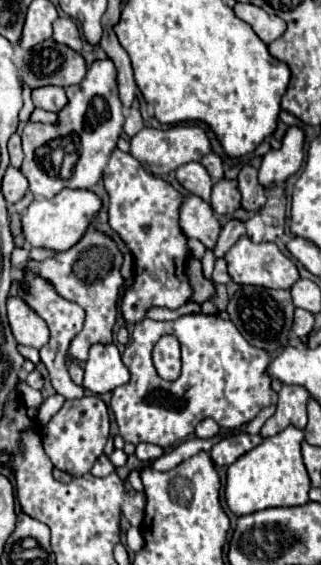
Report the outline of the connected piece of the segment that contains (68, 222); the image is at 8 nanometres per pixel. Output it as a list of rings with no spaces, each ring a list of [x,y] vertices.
[[[63,189],[51,199],[35,199],[21,215],[25,241],[31,247],[43,247],[53,251],[71,249],[83,237],[85,229],[93,223],[99,209],[101,209],[101,199],[95,193],[81,189]]]

